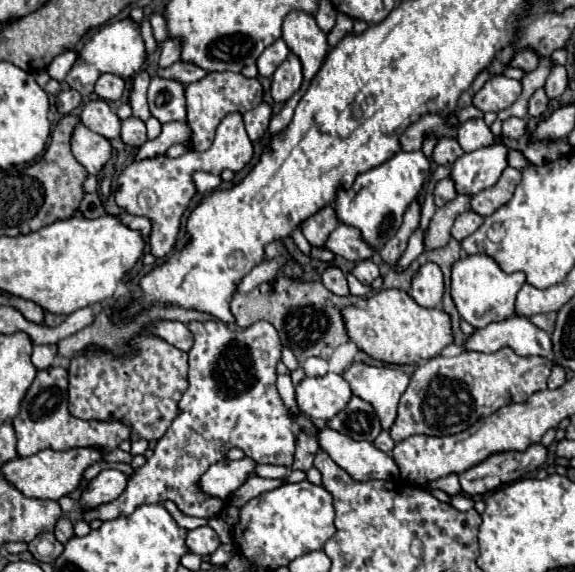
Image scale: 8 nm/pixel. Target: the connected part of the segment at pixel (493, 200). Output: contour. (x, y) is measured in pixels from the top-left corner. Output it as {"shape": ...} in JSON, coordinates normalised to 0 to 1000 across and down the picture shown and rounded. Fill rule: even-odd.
{"shape":[[[882,292],[875,299],[871,313],[857,327],[850,327],[850,330],[819,344],[819,351],[816,351],[819,365],[826,372],[840,376],[840,379],[857,376],[871,358],[878,358],[892,344],[892,334],[896,334],[903,316],[906,316],[906,299],[899,299],[892,292]]]}

